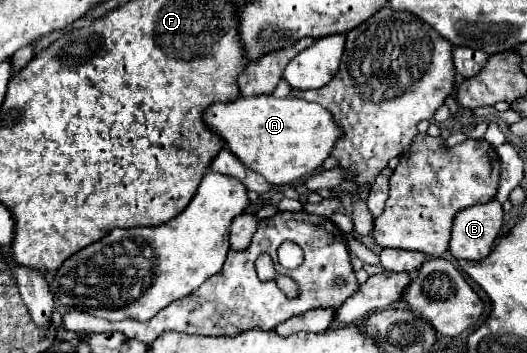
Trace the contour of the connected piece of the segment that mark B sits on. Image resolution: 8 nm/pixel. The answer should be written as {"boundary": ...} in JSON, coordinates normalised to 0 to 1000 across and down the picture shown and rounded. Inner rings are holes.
{"boundary":[[[943,564],[875,592],[860,620],[852,711],[863,734],[917,734],[935,705],[951,637],[954,586]]]}

